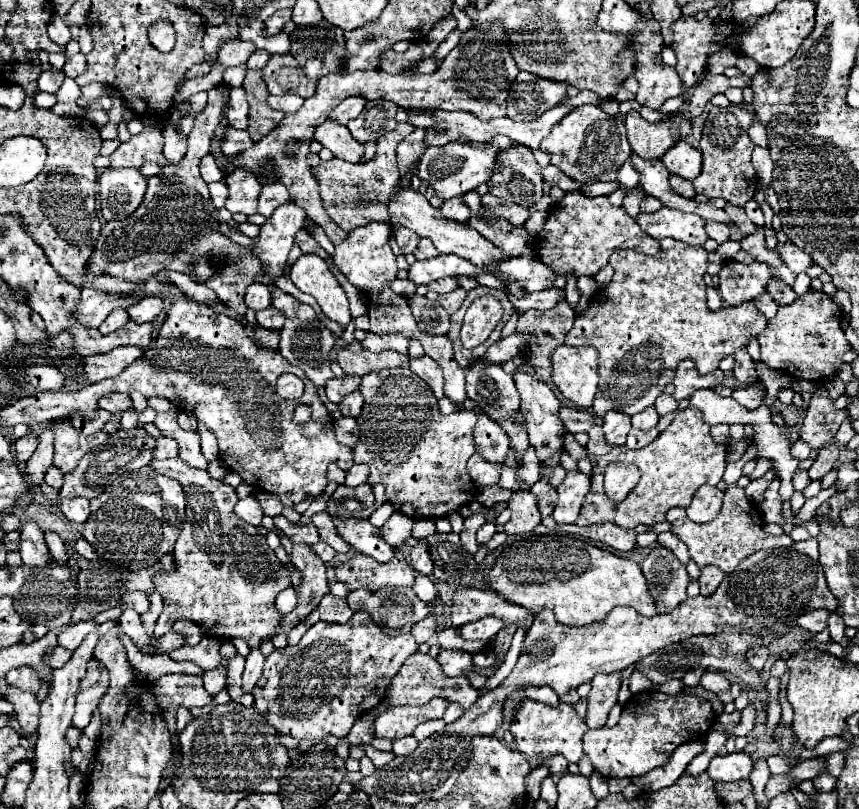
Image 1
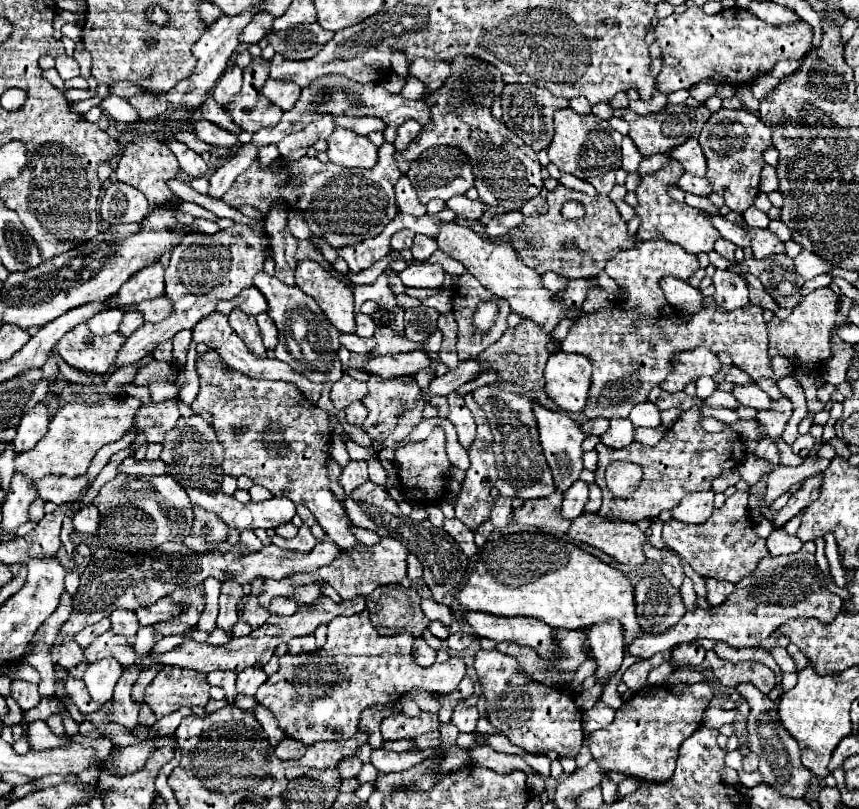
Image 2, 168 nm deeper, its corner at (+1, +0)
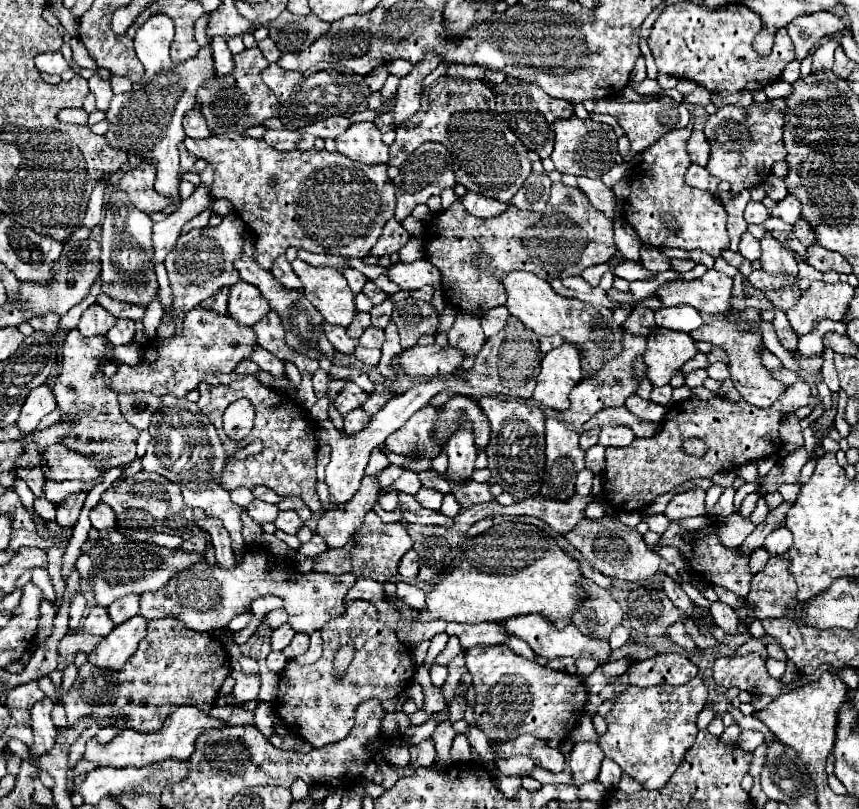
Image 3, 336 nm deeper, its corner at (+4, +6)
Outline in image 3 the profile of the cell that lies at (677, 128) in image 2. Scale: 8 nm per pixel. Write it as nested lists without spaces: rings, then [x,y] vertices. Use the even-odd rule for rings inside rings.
[[[664,96],[660,100],[650,100],[650,102],[628,103],[603,98],[596,102],[593,113],[608,114],[618,120],[618,124],[624,128],[624,132],[626,132],[626,136],[630,140],[630,154],[644,152],[648,146],[652,146],[652,142],[656,142],[668,130],[686,128],[688,126],[688,120],[690,120],[690,112],[684,106],[684,102],[674,102],[668,96]]]

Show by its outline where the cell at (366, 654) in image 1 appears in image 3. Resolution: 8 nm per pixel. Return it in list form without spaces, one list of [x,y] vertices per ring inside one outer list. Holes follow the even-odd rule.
[[[368,600],[348,602],[344,618],[334,618],[332,622],[326,622],[320,632],[324,648],[320,660],[310,666],[298,666],[290,660],[280,672],[278,698],[274,702],[278,716],[288,732],[304,738],[314,748],[322,748],[326,744],[346,738],[354,726],[354,710],[362,700],[396,698],[414,676],[414,662],[408,648],[396,638],[396,634],[392,634],[392,630],[388,630],[380,622],[374,604]],[[344,642],[352,642],[356,654],[344,678],[336,678],[336,674],[332,674],[332,654],[336,648],[344,646]]]

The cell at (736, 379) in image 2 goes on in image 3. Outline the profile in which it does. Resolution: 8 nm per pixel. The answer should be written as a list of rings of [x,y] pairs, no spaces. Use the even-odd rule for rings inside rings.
[[[714,362],[714,364],[710,364],[706,370],[708,370],[708,376],[714,378],[714,380],[724,380],[724,378],[730,376],[728,366],[726,366],[724,362]]]

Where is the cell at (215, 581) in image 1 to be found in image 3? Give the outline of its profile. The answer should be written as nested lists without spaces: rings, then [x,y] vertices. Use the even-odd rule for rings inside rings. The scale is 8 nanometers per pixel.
[[[62,444],[48,446],[42,458],[42,470],[46,474],[46,480],[64,482],[64,480],[84,480],[90,482],[104,474],[104,470],[96,470],[92,464],[92,458],[88,456],[76,456],[70,450],[66,450]]]

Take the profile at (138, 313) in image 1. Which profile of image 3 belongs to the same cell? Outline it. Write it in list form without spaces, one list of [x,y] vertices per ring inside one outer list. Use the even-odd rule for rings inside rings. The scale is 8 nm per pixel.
[[[118,320],[112,330],[108,330],[106,340],[112,346],[120,346],[120,344],[130,344],[134,338],[134,322],[132,320]]]

